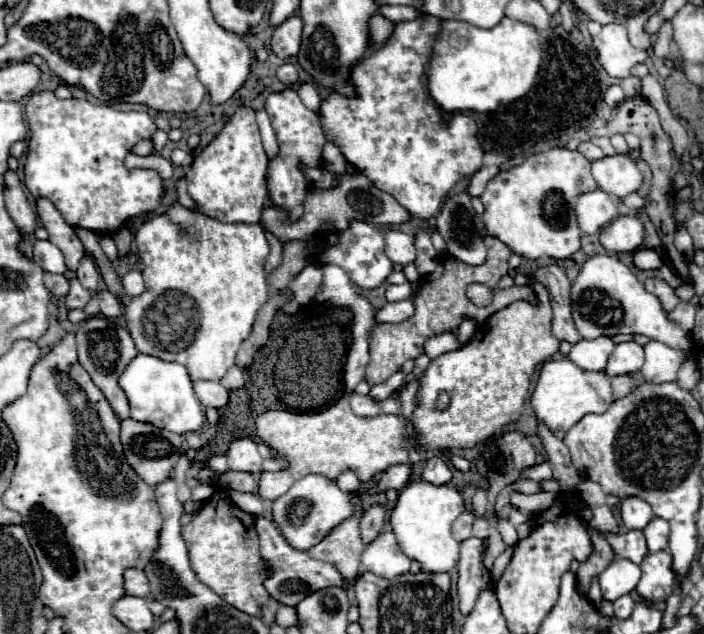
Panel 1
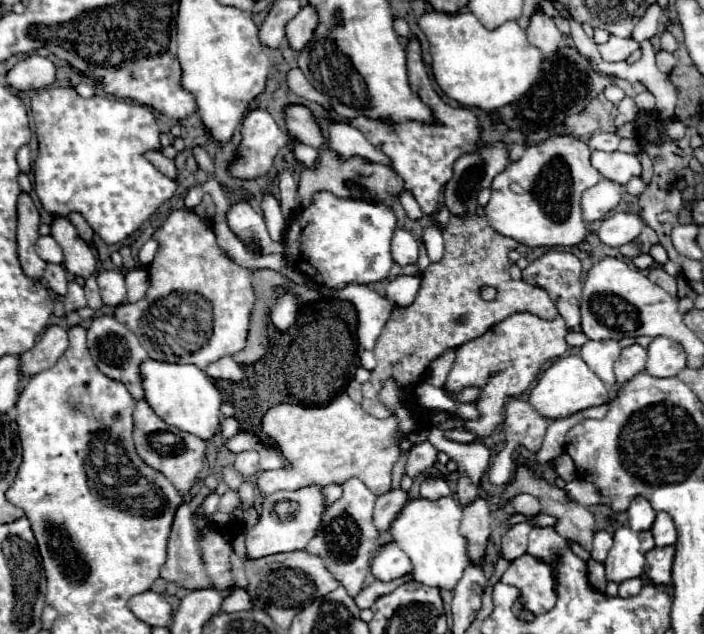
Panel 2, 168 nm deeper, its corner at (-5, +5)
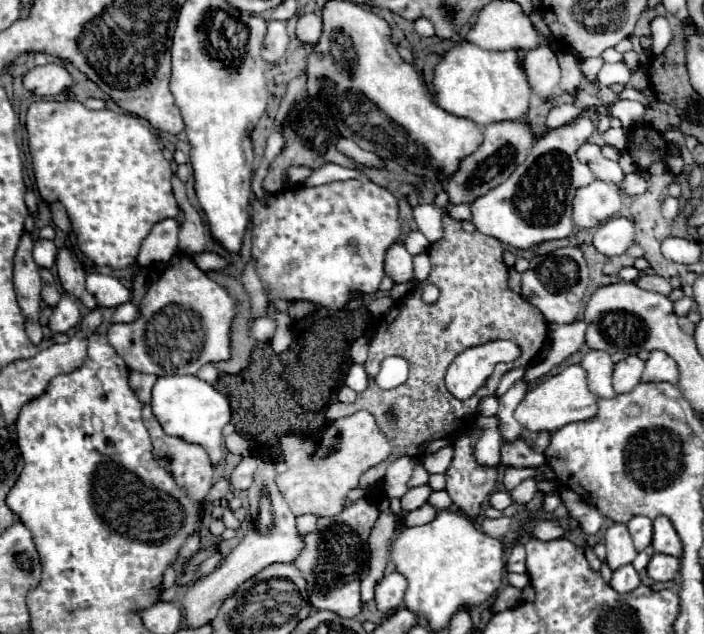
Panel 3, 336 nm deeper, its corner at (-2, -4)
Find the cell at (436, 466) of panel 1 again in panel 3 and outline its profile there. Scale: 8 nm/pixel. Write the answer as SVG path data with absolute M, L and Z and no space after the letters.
M424 503L420 509L414 509L406 515L406 525L414 527L414 525L426 525L436 517L436 509L430 503Z

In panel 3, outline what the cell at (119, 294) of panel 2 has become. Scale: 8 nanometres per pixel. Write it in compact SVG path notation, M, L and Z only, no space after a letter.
M90 273L86 277L86 289L96 297L98 307L120 307L130 299L130 291L110 275Z

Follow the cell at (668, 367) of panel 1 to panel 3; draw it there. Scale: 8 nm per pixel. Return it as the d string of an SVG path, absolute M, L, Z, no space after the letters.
M652 351L642 373L642 381L668 381L678 383L678 365L664 351Z

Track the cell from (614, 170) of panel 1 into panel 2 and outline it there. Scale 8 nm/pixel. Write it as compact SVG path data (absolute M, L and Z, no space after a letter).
M591 152L591 164L607 178L625 184L629 178L641 174L641 164L635 154L625 152Z

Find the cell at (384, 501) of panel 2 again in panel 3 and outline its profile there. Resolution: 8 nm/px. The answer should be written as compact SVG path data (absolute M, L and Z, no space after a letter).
M428 485L422 487L414 487L410 489L400 501L402 501L402 513L410 513L414 509L418 509L420 505L424 505L428 501L428 495L432 493L432 489Z

